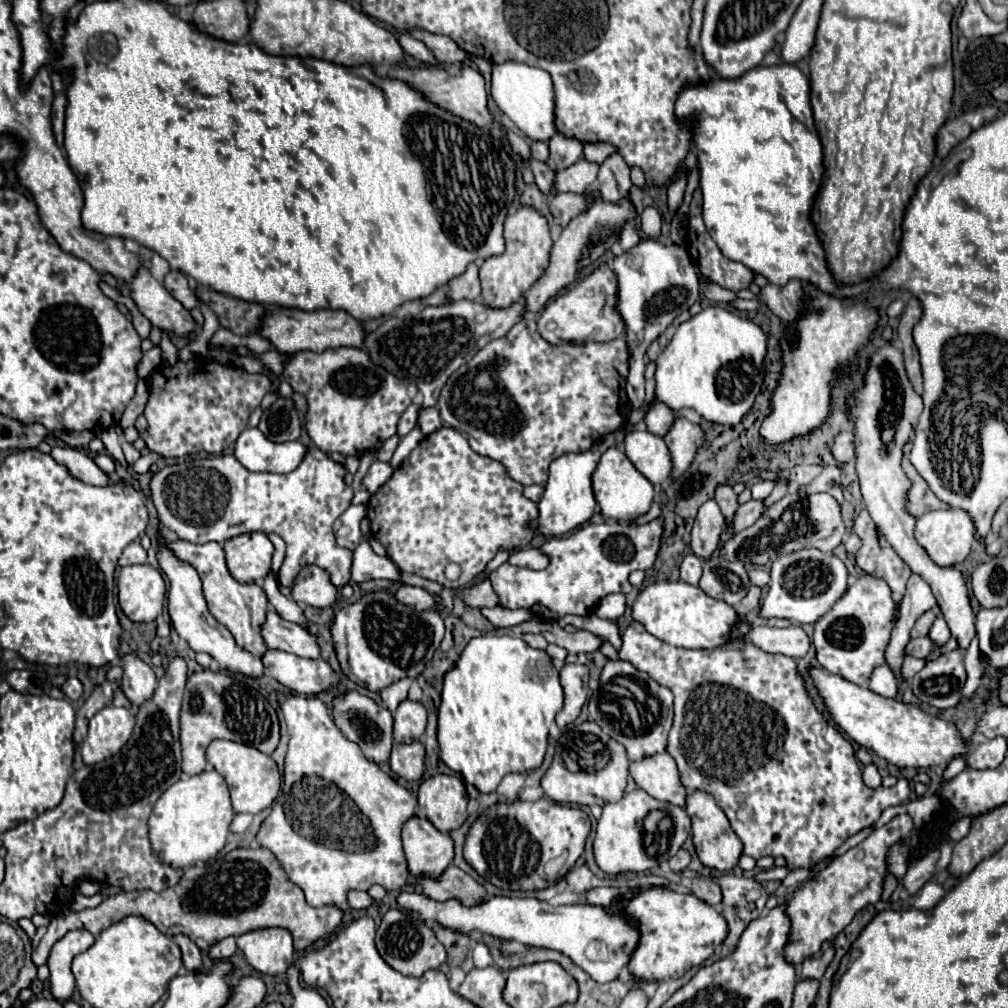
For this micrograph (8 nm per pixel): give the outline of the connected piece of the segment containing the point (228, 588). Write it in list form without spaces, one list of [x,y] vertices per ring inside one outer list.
[[[172,538],[166,542],[166,546],[174,552],[174,556],[186,564],[190,564],[202,580],[202,590],[204,590],[204,598],[208,604],[210,614],[230,630],[230,634],[234,636],[236,644],[248,652],[252,652],[254,656],[262,656],[266,650],[266,644],[260,636],[260,626],[264,622],[264,614],[266,614],[266,604],[268,598],[264,594],[264,590],[258,584],[240,584],[236,582],[224,562],[224,550],[220,544],[216,542],[206,542],[206,544],[194,544],[194,542],[186,542],[180,538]]]

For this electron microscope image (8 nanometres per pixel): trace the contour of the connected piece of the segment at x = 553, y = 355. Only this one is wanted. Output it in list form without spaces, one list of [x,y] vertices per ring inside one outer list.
[[[524,316],[506,336],[480,348],[466,364],[462,364],[462,368],[458,368],[458,372],[450,376],[436,406],[440,410],[442,426],[458,430],[474,452],[504,464],[510,478],[524,486],[544,486],[552,460],[568,452],[586,452],[606,434],[626,426],[630,416],[630,402],[624,390],[626,374],[628,348],[622,338],[580,346],[554,346],[536,332],[534,316]]]

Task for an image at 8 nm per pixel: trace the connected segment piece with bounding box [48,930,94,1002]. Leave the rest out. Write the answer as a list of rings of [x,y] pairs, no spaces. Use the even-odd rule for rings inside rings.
[[[72,930],[52,946],[48,956],[48,970],[50,970],[48,984],[50,984],[50,994],[56,1000],[66,1002],[72,998],[76,988],[76,980],[70,970],[72,958],[80,952],[86,952],[92,944],[94,944],[94,936],[90,932]]]

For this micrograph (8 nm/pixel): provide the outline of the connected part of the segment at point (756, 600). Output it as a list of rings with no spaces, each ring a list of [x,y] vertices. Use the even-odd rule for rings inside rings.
[[[750,588],[750,592],[742,598],[742,602],[740,602],[740,606],[738,606],[738,614],[746,614],[746,612],[750,612],[750,610],[754,610],[754,608],[758,608],[760,606],[760,588]]]

